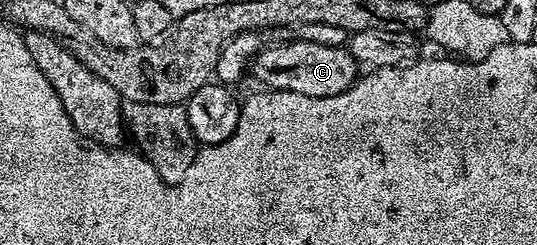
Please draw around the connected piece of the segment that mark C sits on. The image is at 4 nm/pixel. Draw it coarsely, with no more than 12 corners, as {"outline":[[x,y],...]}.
{"outline":[[302,38],[256,51],[273,92],[326,98],[356,86],[348,48]]}

